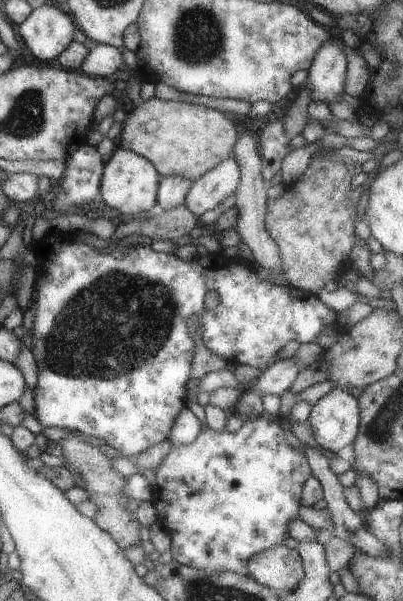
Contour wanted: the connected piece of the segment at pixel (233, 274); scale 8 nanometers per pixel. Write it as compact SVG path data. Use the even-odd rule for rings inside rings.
M52 230L52 233L44 235L30 249L36 257L38 269L41 269L42 276L38 280L36 288L36 304L34 304L34 327L26 337L27 345L32 349L36 368L36 384L33 388L33 407L31 414L43 429L46 427L60 427L70 431L76 431L84 436L94 436L104 440L108 446L116 448L122 456L128 459L134 459L143 450L167 438L172 423L176 415L186 406L189 400L189 392L186 391L186 381L189 378L189 370L191 369L191 360L194 356L194 342L186 333L186 318L196 314L200 316L202 328L200 328L200 336L202 342L208 350L214 354L221 356L225 362L235 366L241 364L243 366L253 367L258 372L268 368L277 360L278 352L284 344L296 340L296 342L313 342L324 330L324 326L336 326L338 312L326 306L314 293L309 293L290 285L273 285L266 279L259 280L254 272L252 265L241 263L236 258L228 257L223 252L208 253L204 257L196 256L189 261L180 260L170 253L155 252L149 246L136 245L136 248L124 248L120 252L110 254L97 254L96 249L90 248L88 244L82 244L78 240L74 240L72 234L61 234ZM208 292L216 292L219 296L218 304L211 310L204 308L204 298Z

